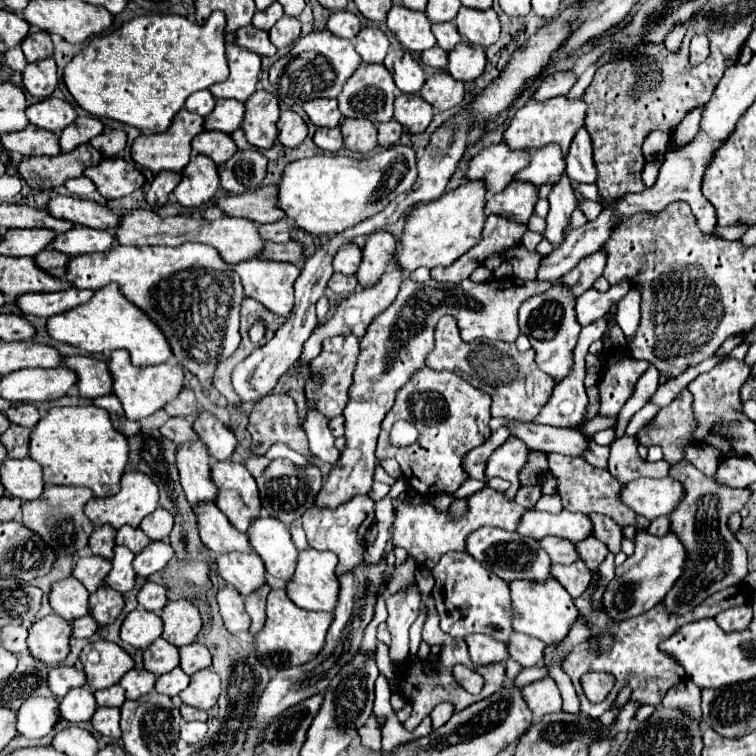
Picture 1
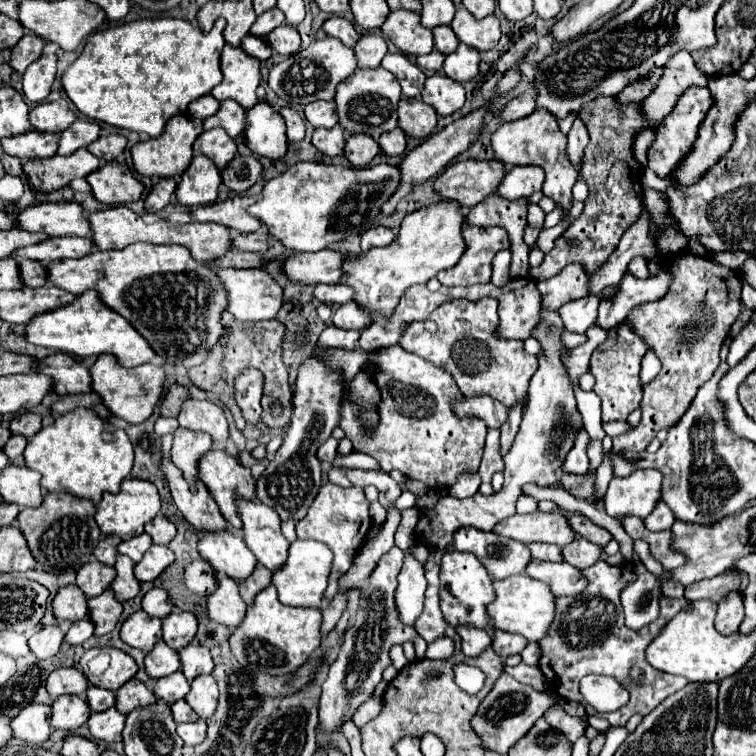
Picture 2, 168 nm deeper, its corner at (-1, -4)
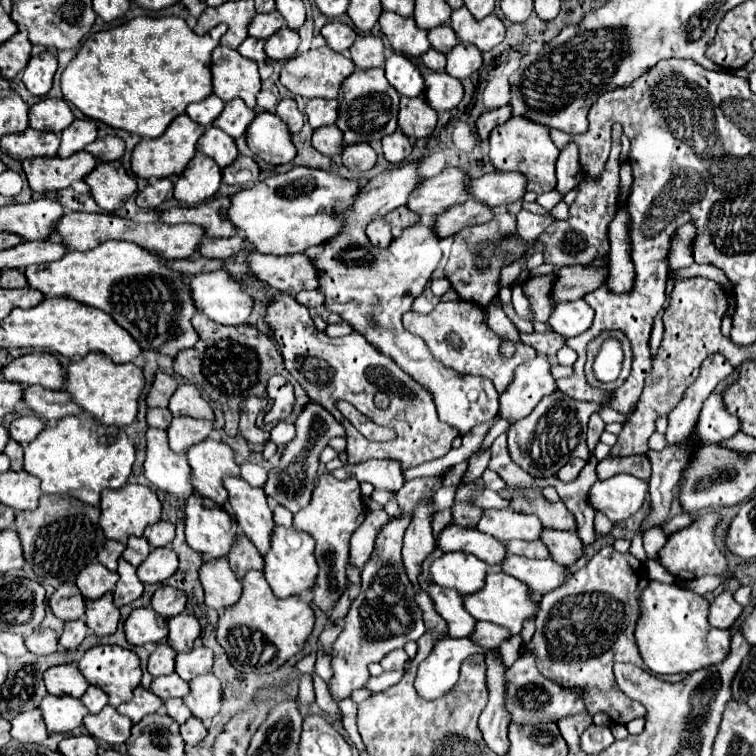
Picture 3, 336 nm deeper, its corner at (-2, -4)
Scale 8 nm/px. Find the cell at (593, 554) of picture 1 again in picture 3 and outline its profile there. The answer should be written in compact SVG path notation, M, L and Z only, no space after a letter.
M543 530L543 544L547 544L551 558L563 566L573 566L583 556L583 542L575 532Z

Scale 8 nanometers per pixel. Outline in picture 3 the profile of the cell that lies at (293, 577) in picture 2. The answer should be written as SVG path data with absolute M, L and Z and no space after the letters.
M275 526L273 540L271 540L271 552L265 556L265 578L277 598L289 598L299 596L305 590L311 590L315 584L315 578L319 574L319 566L313 552L313 538L307 532L299 532L295 528L283 528Z

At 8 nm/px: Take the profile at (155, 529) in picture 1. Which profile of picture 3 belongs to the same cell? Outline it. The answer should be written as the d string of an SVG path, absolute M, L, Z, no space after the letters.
M159 520L159 522L145 528L145 538L155 548L157 546L169 546L173 536L175 536L175 526L171 522L167 522L167 520Z

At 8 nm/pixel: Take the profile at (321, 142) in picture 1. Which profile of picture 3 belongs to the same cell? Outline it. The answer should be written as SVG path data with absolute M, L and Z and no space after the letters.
M337 126L317 128L313 134L313 144L317 152L323 152L327 156L341 154L343 152L343 132L339 132Z

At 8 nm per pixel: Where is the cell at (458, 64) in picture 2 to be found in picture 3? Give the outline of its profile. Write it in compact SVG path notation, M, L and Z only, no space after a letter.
M459 42L449 54L447 54L447 74L463 80L469 78L473 72L477 72L483 64L483 56L475 44L463 44Z

